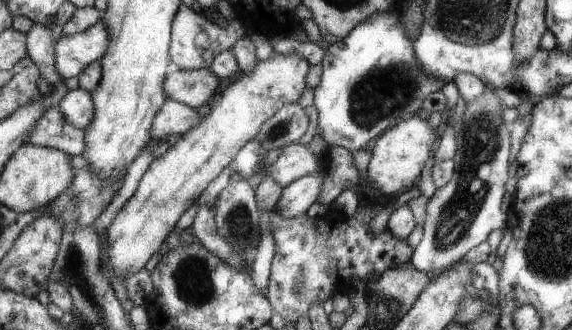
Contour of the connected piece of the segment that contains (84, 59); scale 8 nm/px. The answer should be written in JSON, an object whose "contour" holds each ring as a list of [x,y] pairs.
{"contour":[[[103,18],[84,32],[63,34],[55,44],[56,68],[61,78],[79,76],[88,64],[104,56],[107,50],[107,34]]]}

